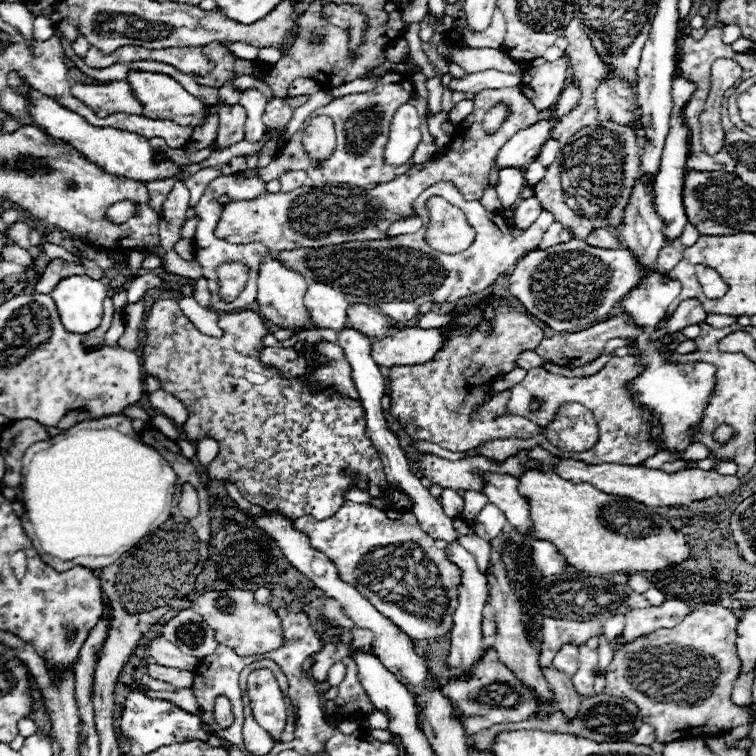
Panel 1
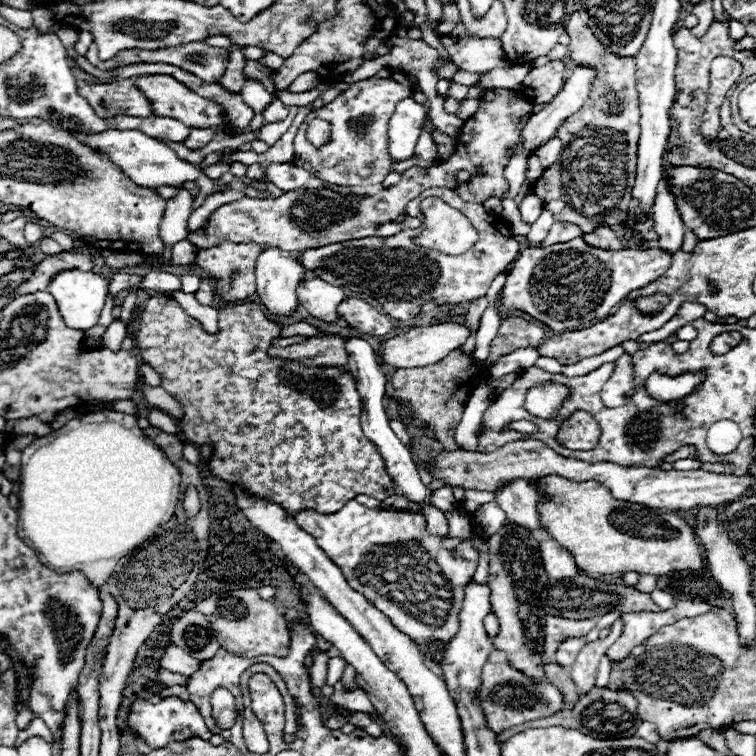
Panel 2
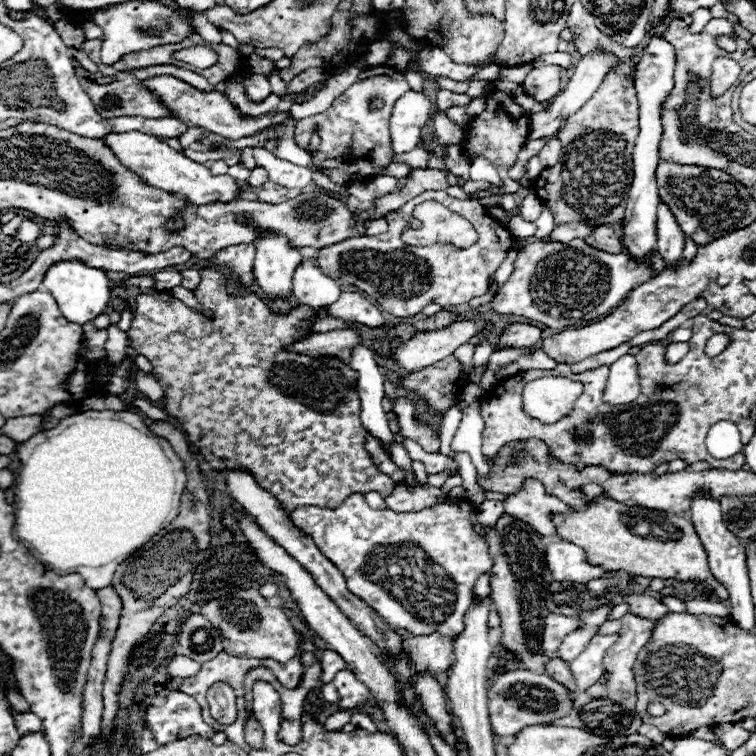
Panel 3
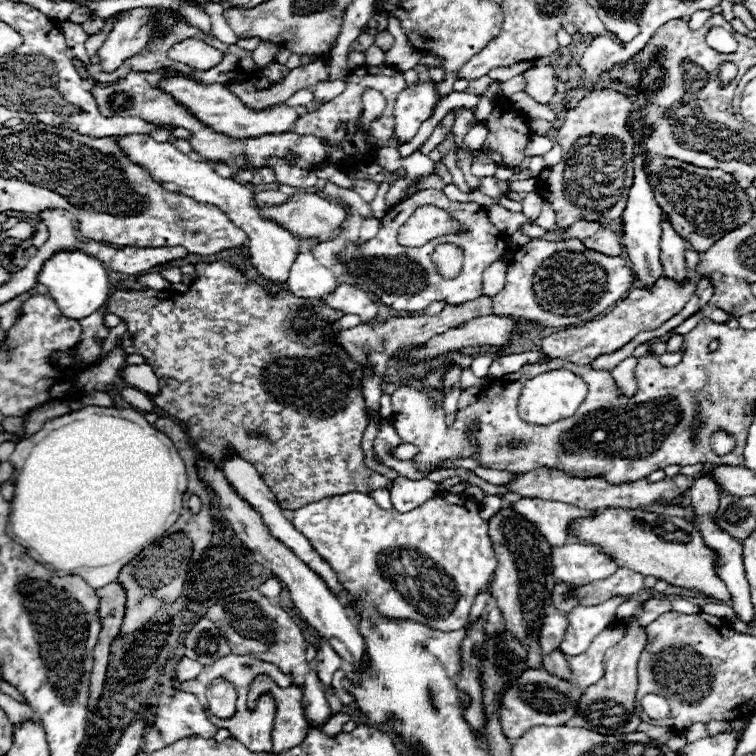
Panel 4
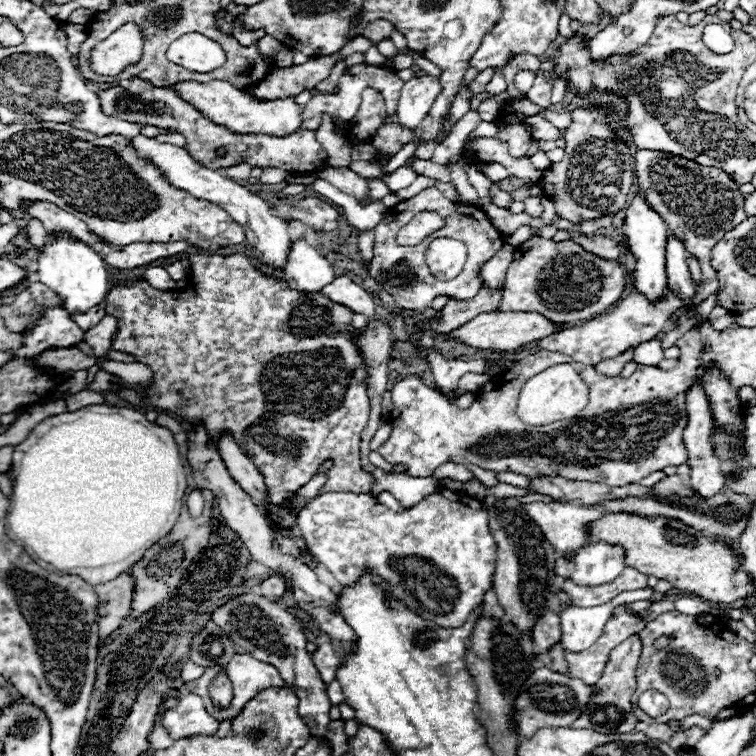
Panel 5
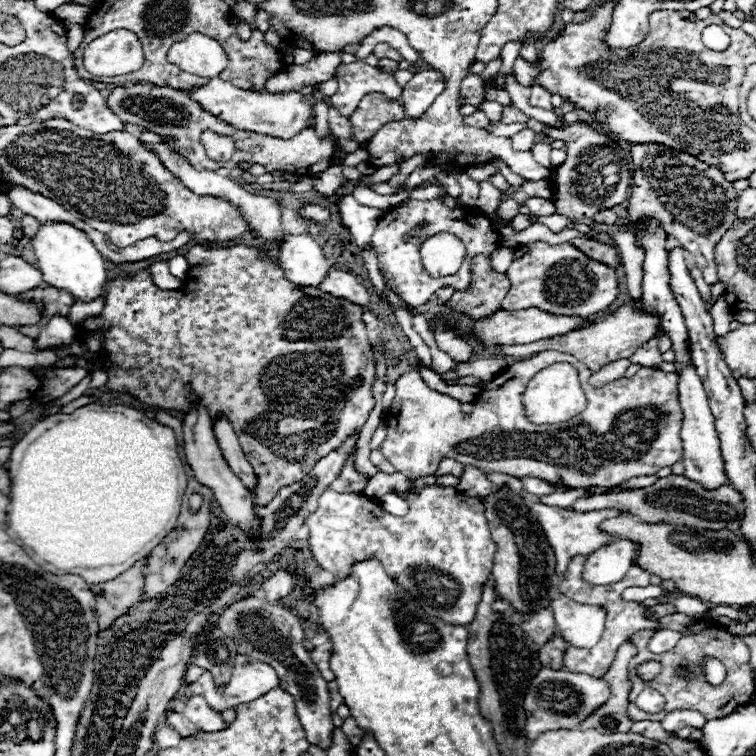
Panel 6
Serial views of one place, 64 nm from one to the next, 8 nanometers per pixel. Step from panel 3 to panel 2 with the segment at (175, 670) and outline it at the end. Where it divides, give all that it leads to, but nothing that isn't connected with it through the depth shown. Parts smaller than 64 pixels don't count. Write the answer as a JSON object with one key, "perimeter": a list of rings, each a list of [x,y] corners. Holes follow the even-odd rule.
{"perimeter":[[[168,646],[166,654],[160,660],[162,668],[174,672],[174,674],[182,674],[182,676],[192,676],[196,672],[196,668],[200,666],[198,660],[194,660],[192,656],[188,656],[186,652],[182,652],[176,646]]]}

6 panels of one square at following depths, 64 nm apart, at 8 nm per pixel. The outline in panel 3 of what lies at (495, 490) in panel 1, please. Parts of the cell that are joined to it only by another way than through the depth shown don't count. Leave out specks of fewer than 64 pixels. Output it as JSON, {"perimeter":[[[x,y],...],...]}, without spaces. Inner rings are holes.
{"perimeter":[[[526,480],[524,486],[524,490],[510,494],[510,498],[504,500],[504,510],[510,516],[526,520],[542,536],[558,536],[552,522],[552,514],[564,514],[572,508],[558,498],[544,494],[542,484],[538,480]]]}

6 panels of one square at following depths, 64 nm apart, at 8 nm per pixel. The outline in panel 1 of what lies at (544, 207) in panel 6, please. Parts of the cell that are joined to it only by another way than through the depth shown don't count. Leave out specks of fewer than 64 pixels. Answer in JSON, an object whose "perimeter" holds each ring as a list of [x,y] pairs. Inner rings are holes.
{"perimeter":[[[532,196],[532,198],[524,198],[516,204],[516,226],[518,228],[528,228],[542,212],[542,206],[540,202]]]}

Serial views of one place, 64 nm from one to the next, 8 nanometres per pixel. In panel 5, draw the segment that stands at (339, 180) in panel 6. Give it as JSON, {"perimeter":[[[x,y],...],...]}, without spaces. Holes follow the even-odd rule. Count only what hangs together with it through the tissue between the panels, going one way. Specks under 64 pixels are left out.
{"perimeter":[[[316,178],[316,182],[312,184],[312,190],[318,192],[320,196],[326,196],[336,206],[340,206],[342,216],[354,228],[356,236],[360,236],[366,230],[374,230],[376,224],[384,218],[384,212],[388,210],[382,202],[373,202],[366,204],[366,206],[360,206],[354,196],[340,192],[336,186],[332,186],[324,178]]]}

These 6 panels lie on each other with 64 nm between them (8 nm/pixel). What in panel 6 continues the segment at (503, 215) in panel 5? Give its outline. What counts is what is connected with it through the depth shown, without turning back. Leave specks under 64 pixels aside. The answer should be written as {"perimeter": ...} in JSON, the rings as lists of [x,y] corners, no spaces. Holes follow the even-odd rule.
{"perimeter":[[[552,214],[552,216],[540,216],[540,218],[532,218],[532,216],[530,216],[530,220],[532,220],[532,222],[546,224],[546,226],[548,226],[548,228],[552,228],[554,232],[562,230],[562,228],[564,228],[564,226],[568,226],[568,224],[574,224],[570,218],[560,216],[560,214]]]}

